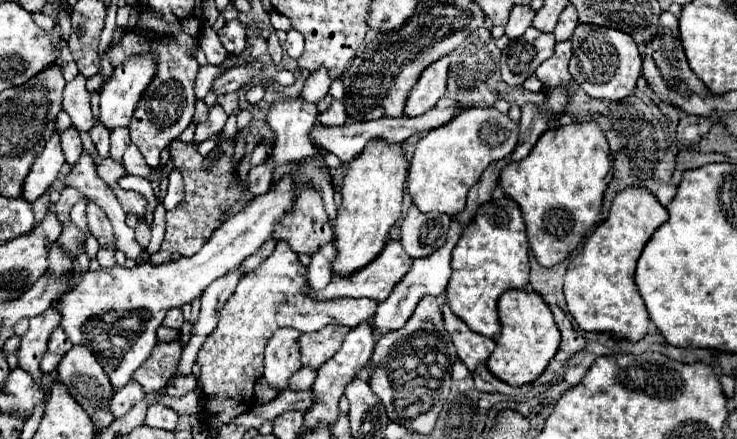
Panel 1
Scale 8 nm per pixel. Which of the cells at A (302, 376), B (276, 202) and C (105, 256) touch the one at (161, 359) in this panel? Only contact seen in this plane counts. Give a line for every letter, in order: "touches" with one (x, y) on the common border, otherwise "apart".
A: apart
B: touches (143, 361)
C: apart

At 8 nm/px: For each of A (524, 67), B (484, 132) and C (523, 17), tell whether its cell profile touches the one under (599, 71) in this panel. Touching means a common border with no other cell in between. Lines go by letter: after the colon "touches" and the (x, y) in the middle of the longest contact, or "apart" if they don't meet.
A: apart
B: apart
C: apart

